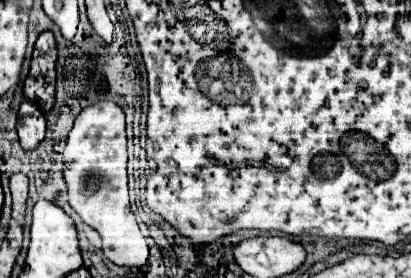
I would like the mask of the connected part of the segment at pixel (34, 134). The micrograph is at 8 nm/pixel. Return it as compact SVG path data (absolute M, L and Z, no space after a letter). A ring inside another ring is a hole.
M23 102L17 116L17 134L23 150L33 150L45 138L45 116L33 102Z

